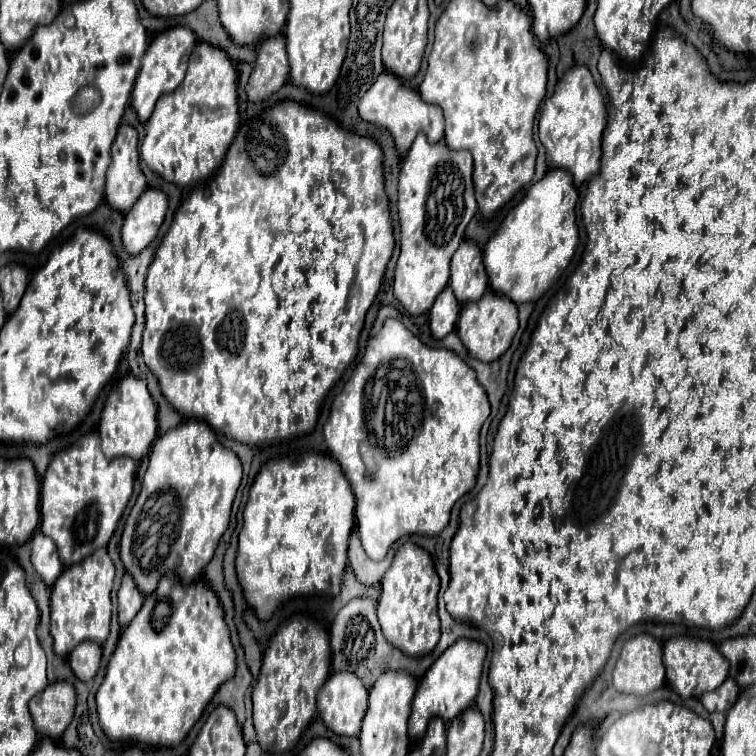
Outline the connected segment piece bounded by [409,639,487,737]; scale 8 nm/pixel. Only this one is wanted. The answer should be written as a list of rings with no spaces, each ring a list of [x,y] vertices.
[[[457,639],[451,647],[445,649],[445,653],[431,665],[431,669],[419,681],[419,687],[411,705],[411,717],[409,717],[411,737],[419,737],[421,733],[425,733],[429,719],[441,715],[445,723],[451,723],[453,717],[457,717],[461,711],[465,711],[469,705],[475,703],[485,653],[487,653],[487,647],[473,639]]]

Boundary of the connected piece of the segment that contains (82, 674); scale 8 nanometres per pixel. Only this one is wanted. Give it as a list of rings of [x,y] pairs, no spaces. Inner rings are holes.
[[[83,641],[75,647],[75,651],[69,655],[69,663],[77,679],[91,681],[99,669],[101,663],[101,645],[93,641]]]

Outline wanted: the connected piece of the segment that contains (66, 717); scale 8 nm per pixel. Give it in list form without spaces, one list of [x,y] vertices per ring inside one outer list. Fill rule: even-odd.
[[[55,681],[47,685],[29,701],[29,713],[35,729],[41,735],[49,735],[59,741],[67,729],[75,711],[75,687],[67,681]]]

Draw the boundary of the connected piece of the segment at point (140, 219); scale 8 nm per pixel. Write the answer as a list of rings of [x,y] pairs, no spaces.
[[[149,187],[127,211],[123,223],[123,247],[129,255],[139,255],[157,235],[167,213],[167,195]]]

